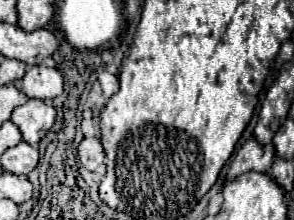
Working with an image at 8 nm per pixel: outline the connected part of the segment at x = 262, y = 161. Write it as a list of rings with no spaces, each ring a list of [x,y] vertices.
[[[254,137],[248,139],[234,155],[234,161],[230,163],[228,179],[234,179],[246,171],[260,171],[260,173],[270,171],[274,155],[276,155],[276,151],[274,151],[272,143],[260,145]]]

